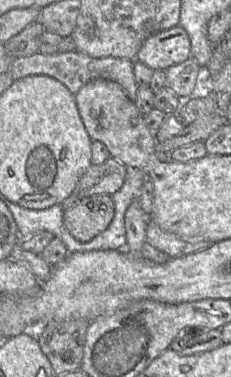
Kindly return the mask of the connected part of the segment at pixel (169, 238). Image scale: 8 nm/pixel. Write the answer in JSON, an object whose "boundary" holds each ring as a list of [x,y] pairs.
{"boundary":[[[149,219],[146,241],[168,254],[170,258],[181,257],[208,248],[208,242],[192,243],[174,233],[162,230],[156,222]]]}

